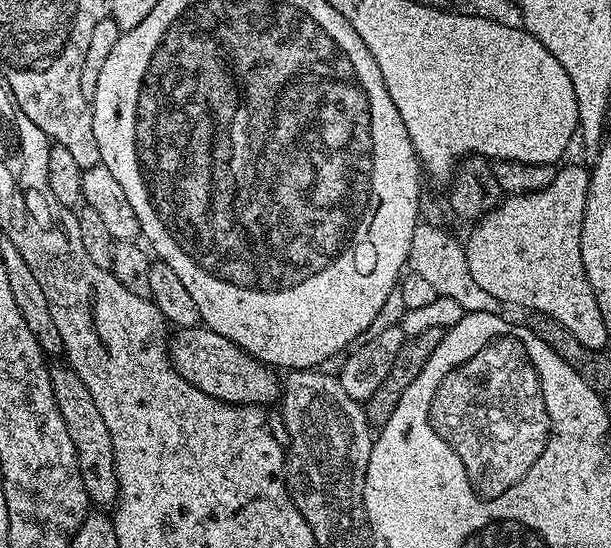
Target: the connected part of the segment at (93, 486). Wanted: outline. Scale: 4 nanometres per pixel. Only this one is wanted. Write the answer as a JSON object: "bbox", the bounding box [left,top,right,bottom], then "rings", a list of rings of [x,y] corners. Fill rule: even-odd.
{"bbox":[50,363,117,506],"rings":[[[68,363],[60,364],[50,364],[51,387],[55,391],[59,415],[63,415],[63,423],[67,423],[67,435],[71,435],[71,443],[75,443],[75,455],[79,471],[83,475],[83,487],[94,506],[112,506],[117,499],[117,476],[107,423],[103,423],[103,415],[99,415],[99,407],[95,407],[95,399],[91,399],[91,391],[87,391],[83,379],[75,375]]]}

